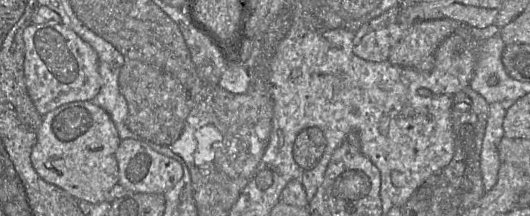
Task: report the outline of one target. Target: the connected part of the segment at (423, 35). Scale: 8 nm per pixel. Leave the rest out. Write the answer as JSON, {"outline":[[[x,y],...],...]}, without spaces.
{"outline":[[[449,18],[415,22],[408,33],[390,50],[388,60],[395,65],[430,71],[439,45],[460,26]]]}

